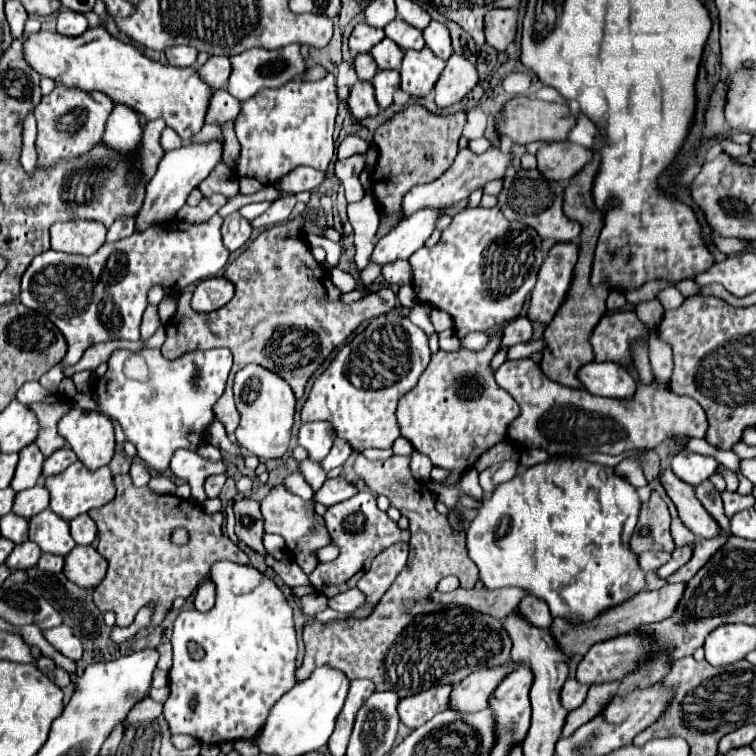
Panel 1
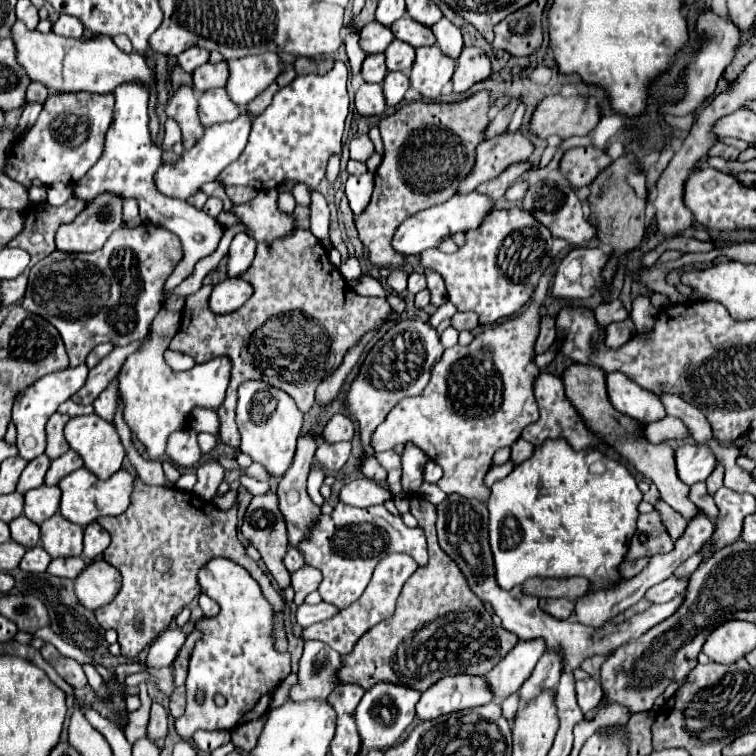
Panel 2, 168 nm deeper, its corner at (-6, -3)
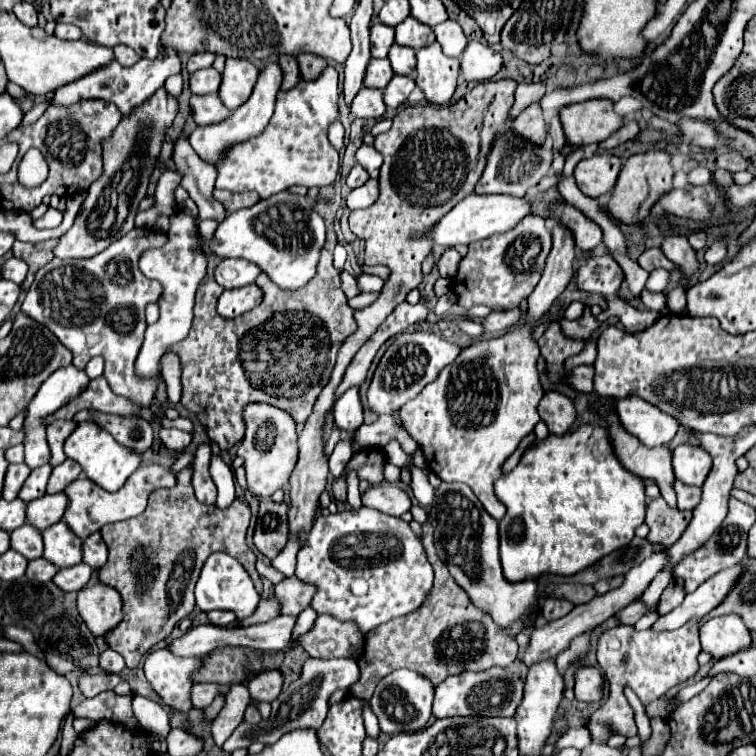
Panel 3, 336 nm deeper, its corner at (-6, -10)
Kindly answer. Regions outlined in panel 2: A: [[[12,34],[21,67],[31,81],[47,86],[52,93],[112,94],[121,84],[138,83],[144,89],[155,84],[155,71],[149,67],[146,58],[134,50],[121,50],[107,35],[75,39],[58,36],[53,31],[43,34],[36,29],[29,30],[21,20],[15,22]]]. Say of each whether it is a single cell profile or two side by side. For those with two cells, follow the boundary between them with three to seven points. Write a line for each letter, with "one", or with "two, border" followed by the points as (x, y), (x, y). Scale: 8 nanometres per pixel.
A: one

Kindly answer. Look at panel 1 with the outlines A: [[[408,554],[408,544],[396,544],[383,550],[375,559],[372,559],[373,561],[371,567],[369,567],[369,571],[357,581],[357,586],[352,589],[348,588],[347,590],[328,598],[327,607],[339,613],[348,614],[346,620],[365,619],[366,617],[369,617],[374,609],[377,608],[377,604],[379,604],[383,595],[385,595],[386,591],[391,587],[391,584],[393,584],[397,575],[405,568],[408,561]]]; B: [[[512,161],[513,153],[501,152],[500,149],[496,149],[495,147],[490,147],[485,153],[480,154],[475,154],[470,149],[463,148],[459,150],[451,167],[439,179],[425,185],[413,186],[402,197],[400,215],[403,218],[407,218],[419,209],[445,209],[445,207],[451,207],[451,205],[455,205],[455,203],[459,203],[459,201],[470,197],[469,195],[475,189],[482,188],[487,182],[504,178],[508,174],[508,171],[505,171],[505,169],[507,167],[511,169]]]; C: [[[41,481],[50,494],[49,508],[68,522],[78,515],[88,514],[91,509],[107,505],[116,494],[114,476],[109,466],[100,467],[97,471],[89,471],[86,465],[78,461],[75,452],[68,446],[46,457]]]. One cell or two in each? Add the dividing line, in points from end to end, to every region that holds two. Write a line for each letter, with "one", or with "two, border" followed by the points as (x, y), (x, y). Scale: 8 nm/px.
A: two, border (357, 586), (364, 595), (364, 600), (348, 614)
B: one
C: two, border (77, 461), (75, 460), (60, 472), (52, 474), (42, 481)

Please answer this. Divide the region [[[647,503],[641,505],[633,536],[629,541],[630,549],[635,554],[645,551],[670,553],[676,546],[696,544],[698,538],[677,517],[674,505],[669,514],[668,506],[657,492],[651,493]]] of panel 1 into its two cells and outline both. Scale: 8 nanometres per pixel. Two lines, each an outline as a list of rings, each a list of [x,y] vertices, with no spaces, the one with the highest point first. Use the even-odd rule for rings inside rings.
[[[652,492],[650,497],[647,503],[641,505],[635,530],[629,541],[630,549],[635,554],[652,550],[670,553],[676,547],[670,532],[671,514],[657,492]]]
[[[669,505],[671,507],[671,524],[670,532],[672,534],[673,542],[676,546],[684,546],[687,544],[696,544],[698,538],[694,533],[690,531],[687,526],[677,517],[677,511],[675,511],[674,505]]]

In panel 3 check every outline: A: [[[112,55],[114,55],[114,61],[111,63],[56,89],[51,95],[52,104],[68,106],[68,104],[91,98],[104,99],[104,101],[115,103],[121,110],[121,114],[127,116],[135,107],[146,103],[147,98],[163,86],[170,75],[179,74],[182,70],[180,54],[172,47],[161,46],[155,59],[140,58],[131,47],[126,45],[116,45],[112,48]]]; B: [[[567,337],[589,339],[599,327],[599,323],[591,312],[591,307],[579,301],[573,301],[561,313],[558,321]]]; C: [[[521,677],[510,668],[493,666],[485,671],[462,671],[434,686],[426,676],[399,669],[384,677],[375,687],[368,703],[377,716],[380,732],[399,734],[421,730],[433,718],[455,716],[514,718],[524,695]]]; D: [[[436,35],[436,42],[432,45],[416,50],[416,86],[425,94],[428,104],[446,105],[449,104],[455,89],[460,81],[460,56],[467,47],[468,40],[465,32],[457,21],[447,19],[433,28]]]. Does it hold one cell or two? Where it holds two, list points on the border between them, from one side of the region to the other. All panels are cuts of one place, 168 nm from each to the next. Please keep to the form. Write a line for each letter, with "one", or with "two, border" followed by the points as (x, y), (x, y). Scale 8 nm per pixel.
A: two, border (140, 59), (129, 66), (125, 66), (116, 60), (114, 61)
B: two, border (585, 305), (577, 318), (570, 319), (561, 316)
C: two, border (435, 686), (431, 705), (431, 715), (433, 717)
D: two, border (436, 42), (444, 54), (459, 58)

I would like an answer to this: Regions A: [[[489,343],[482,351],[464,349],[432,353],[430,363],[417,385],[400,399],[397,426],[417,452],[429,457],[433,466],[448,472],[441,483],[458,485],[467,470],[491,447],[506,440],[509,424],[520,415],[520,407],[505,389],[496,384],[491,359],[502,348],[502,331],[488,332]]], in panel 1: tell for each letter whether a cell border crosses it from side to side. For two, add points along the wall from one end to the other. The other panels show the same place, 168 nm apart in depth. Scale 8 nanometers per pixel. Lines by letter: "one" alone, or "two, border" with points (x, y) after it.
A: one

